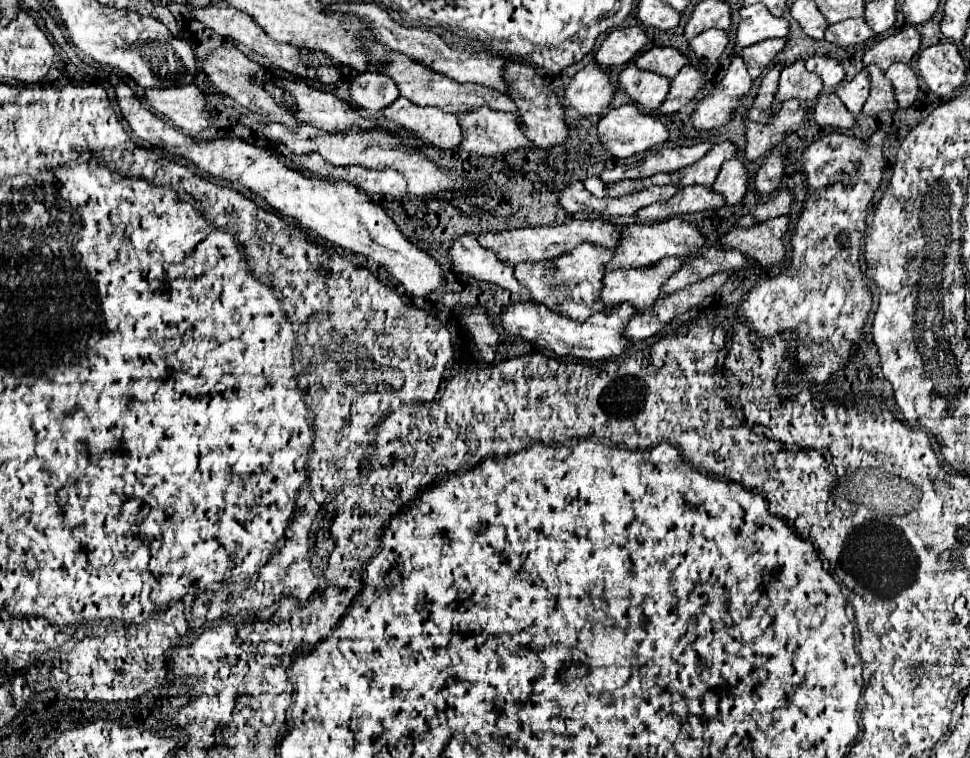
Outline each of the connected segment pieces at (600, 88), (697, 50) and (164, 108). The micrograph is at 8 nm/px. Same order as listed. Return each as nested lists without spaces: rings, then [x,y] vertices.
[[[590,62],[580,70],[568,84],[564,98],[580,114],[600,114],[612,100],[614,86],[608,80],[608,74],[596,62]]]
[[[706,30],[694,40],[690,40],[690,50],[694,52],[694,58],[700,66],[714,64],[728,46],[728,34],[726,30]]]
[[[178,86],[178,88],[148,88],[144,90],[144,102],[158,114],[172,120],[174,126],[194,134],[202,128],[208,128],[210,108],[204,102],[204,94],[198,86]]]

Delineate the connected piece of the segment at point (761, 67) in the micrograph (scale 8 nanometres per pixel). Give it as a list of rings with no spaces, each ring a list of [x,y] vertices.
[[[770,38],[770,40],[762,40],[758,44],[752,44],[752,46],[740,50],[740,56],[744,58],[744,62],[748,66],[748,72],[754,80],[766,70],[766,66],[784,48],[784,44],[786,44],[784,38]]]

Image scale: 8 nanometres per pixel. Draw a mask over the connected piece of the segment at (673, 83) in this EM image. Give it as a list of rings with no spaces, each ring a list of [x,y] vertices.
[[[684,66],[672,80],[670,80],[670,90],[658,106],[660,114],[672,114],[682,110],[682,106],[696,96],[696,92],[704,86],[704,76],[698,72],[694,66]]]

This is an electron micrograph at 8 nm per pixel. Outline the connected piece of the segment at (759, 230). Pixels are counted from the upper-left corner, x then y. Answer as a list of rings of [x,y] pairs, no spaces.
[[[772,218],[752,228],[732,228],[720,236],[722,248],[734,248],[758,260],[762,266],[780,262],[784,258],[782,236],[788,230],[788,218]]]

